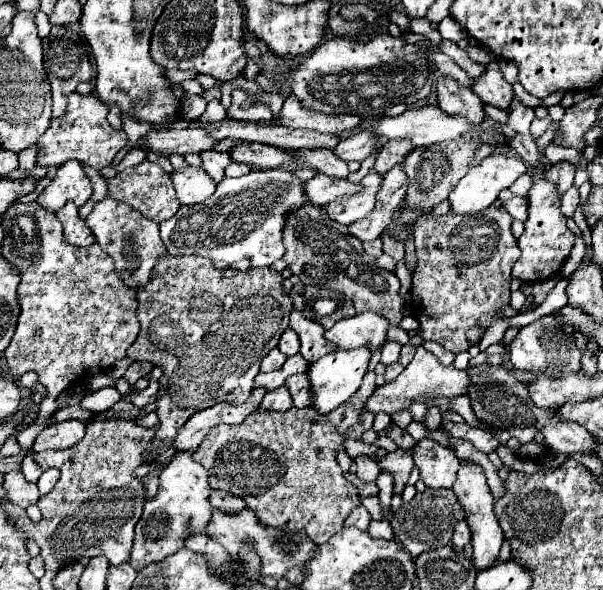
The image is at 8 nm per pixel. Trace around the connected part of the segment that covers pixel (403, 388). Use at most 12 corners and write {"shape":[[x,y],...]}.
{"shape":[[419,345],[397,379],[363,411],[395,415],[411,403],[465,395],[469,377]]}

